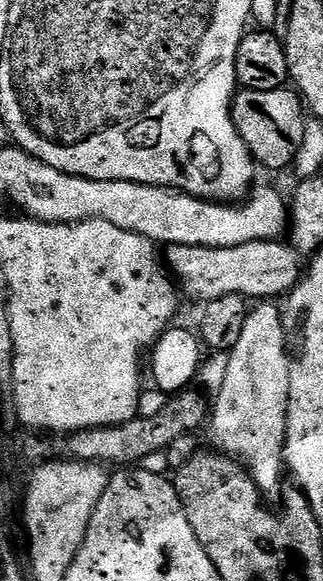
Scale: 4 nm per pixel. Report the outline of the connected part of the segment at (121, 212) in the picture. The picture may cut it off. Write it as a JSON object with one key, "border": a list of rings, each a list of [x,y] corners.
{"border":[[[25,151],[21,154],[19,210],[28,219],[43,221],[44,224],[105,221],[161,246],[201,245],[204,248],[227,249],[251,241],[278,239],[287,226],[287,206],[284,199],[281,200],[273,190],[250,198],[237,205],[224,204],[141,183],[81,179],[57,171]]]}

